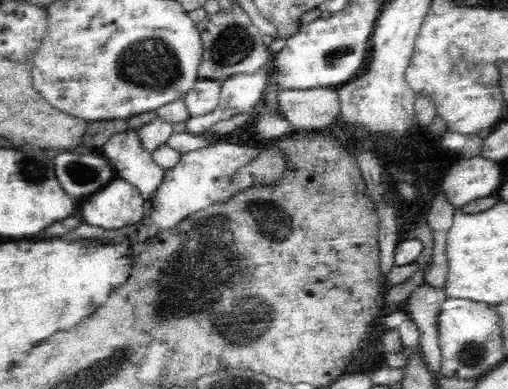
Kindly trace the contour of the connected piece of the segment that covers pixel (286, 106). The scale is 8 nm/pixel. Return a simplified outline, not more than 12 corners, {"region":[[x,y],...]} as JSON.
{"region":[[336,87],[284,90],[277,112],[295,131],[334,131]]}

